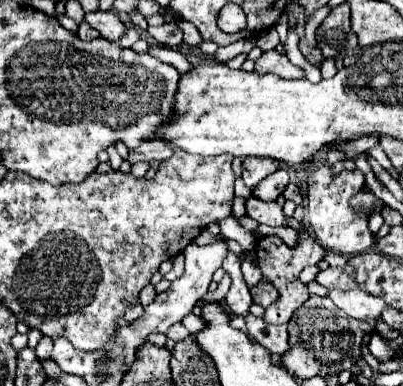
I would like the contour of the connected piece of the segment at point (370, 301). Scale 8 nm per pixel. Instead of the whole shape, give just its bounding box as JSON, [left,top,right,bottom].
[329,290,387,322]

